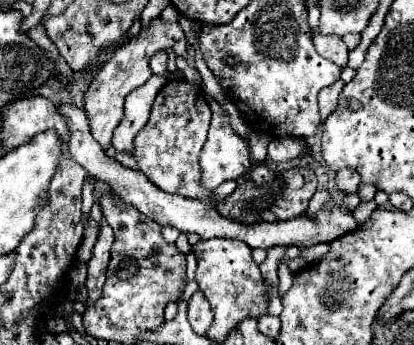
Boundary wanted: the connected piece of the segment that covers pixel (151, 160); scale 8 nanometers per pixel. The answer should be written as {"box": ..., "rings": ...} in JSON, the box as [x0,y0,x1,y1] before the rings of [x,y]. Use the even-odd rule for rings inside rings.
{"box":[133,80,215,206],"rings":[[[183,80],[183,94],[175,90],[175,86],[179,84],[166,84],[156,96],[149,122],[135,136],[133,158],[139,170],[163,192],[181,194],[187,198],[199,198],[201,202],[213,206],[215,204],[213,192],[203,188],[199,170],[199,152],[207,138],[211,110],[207,106],[203,90],[193,88],[187,80]]]}

